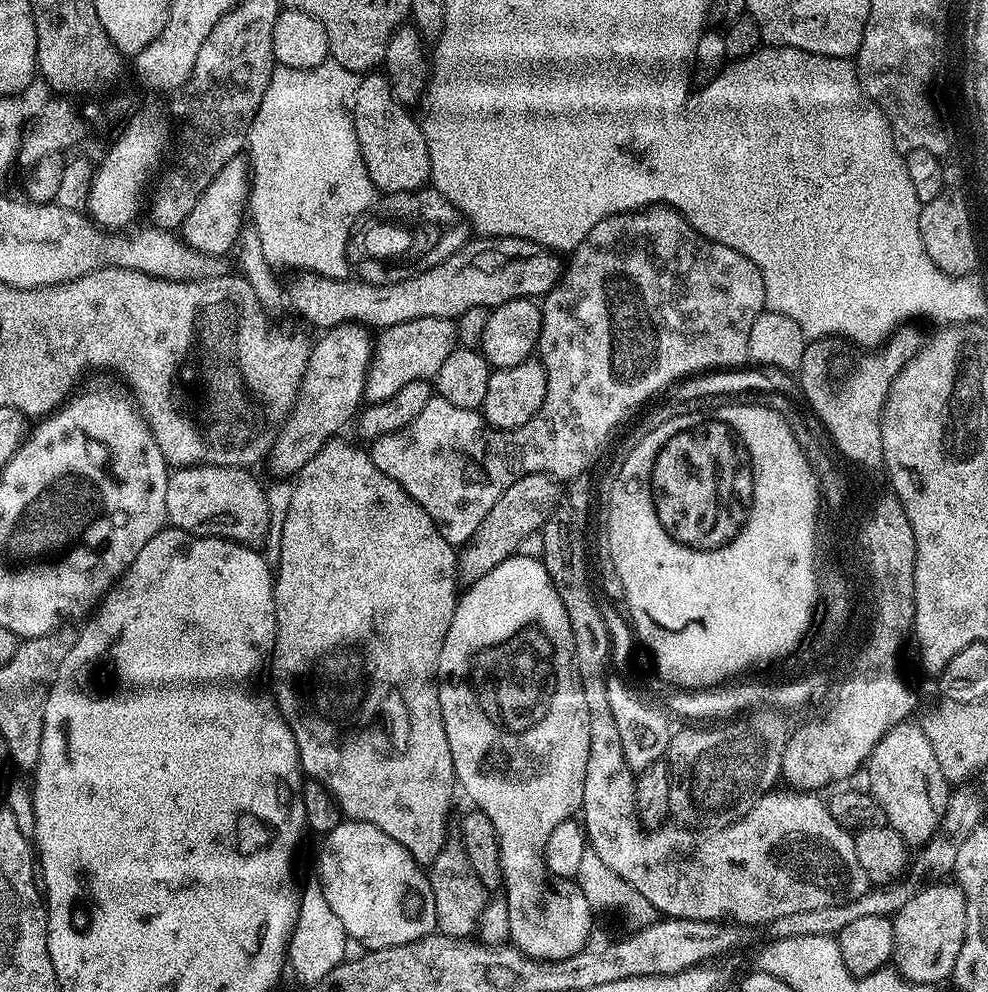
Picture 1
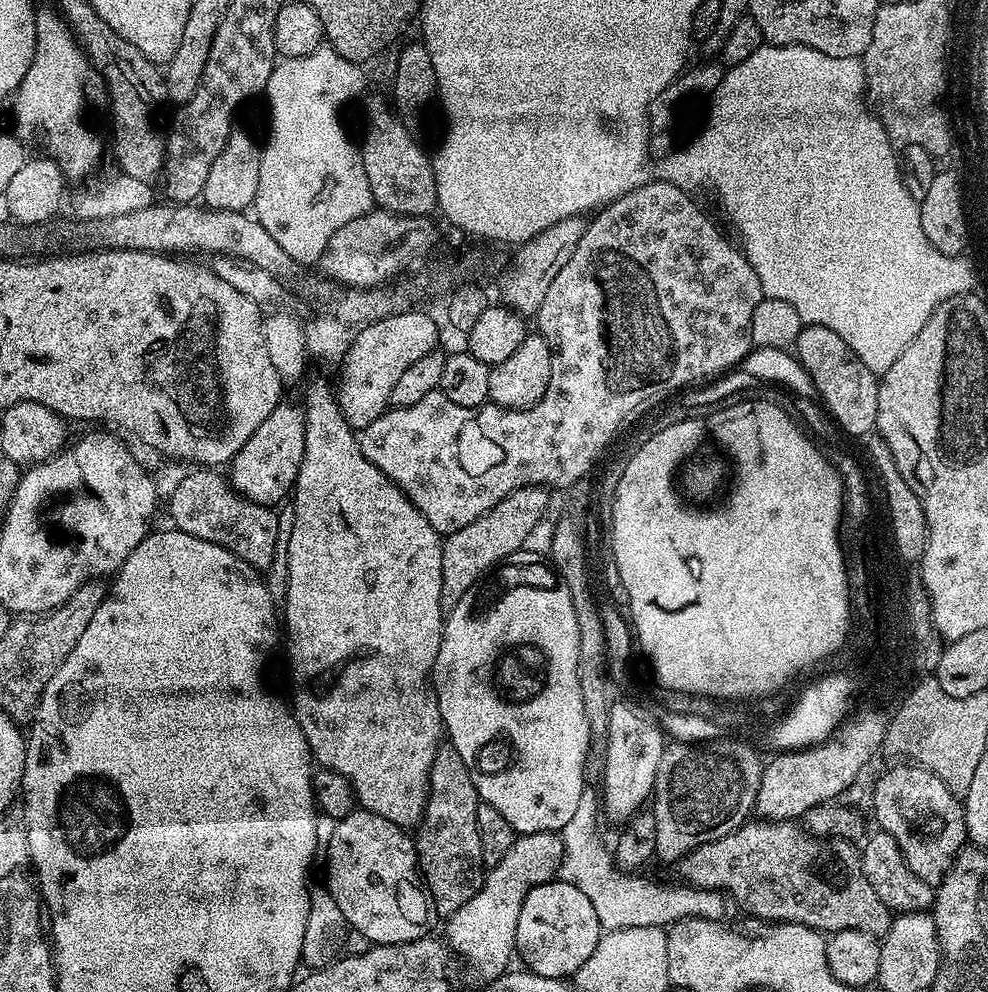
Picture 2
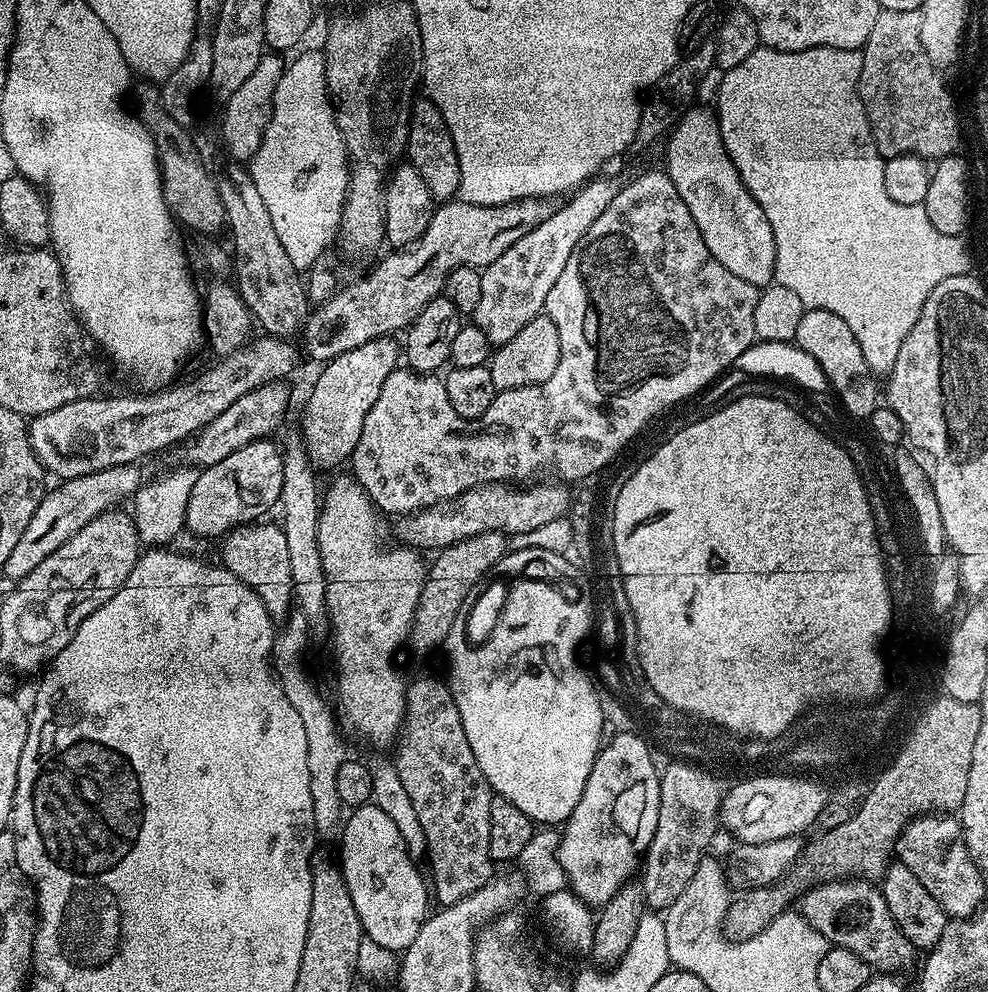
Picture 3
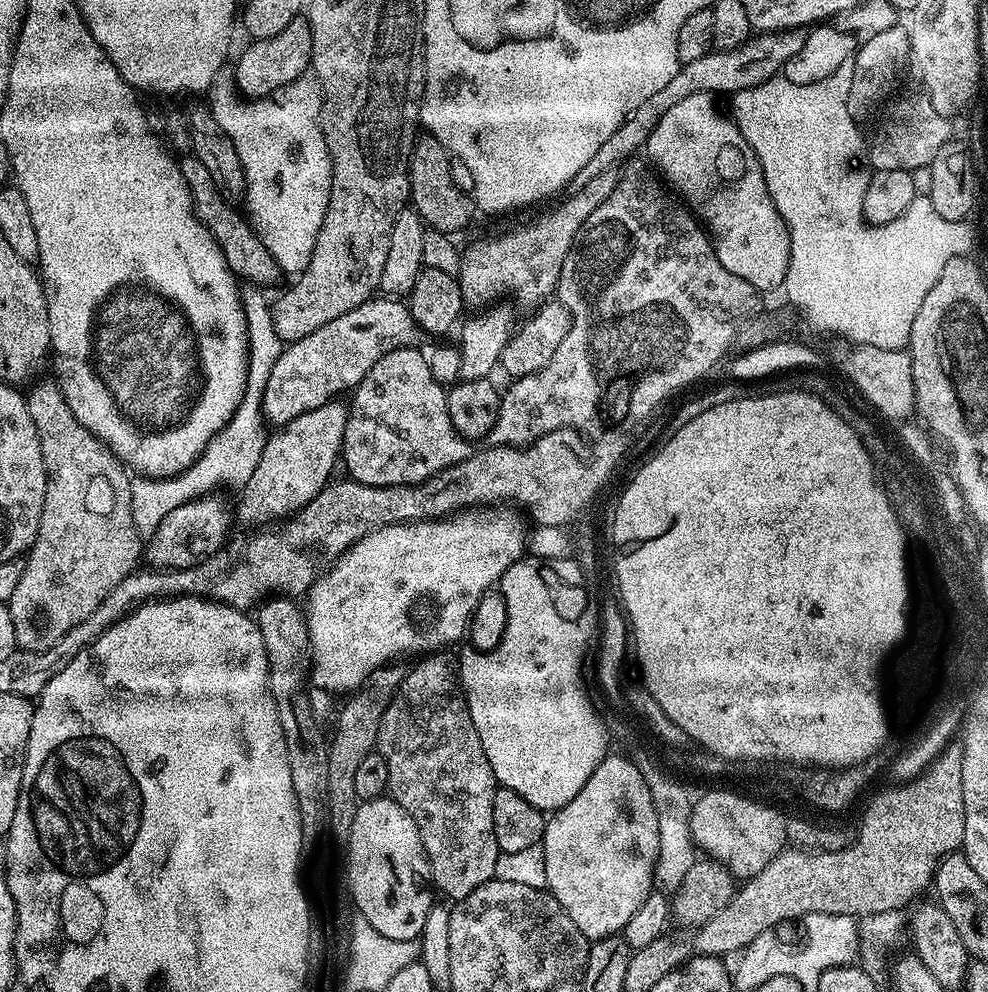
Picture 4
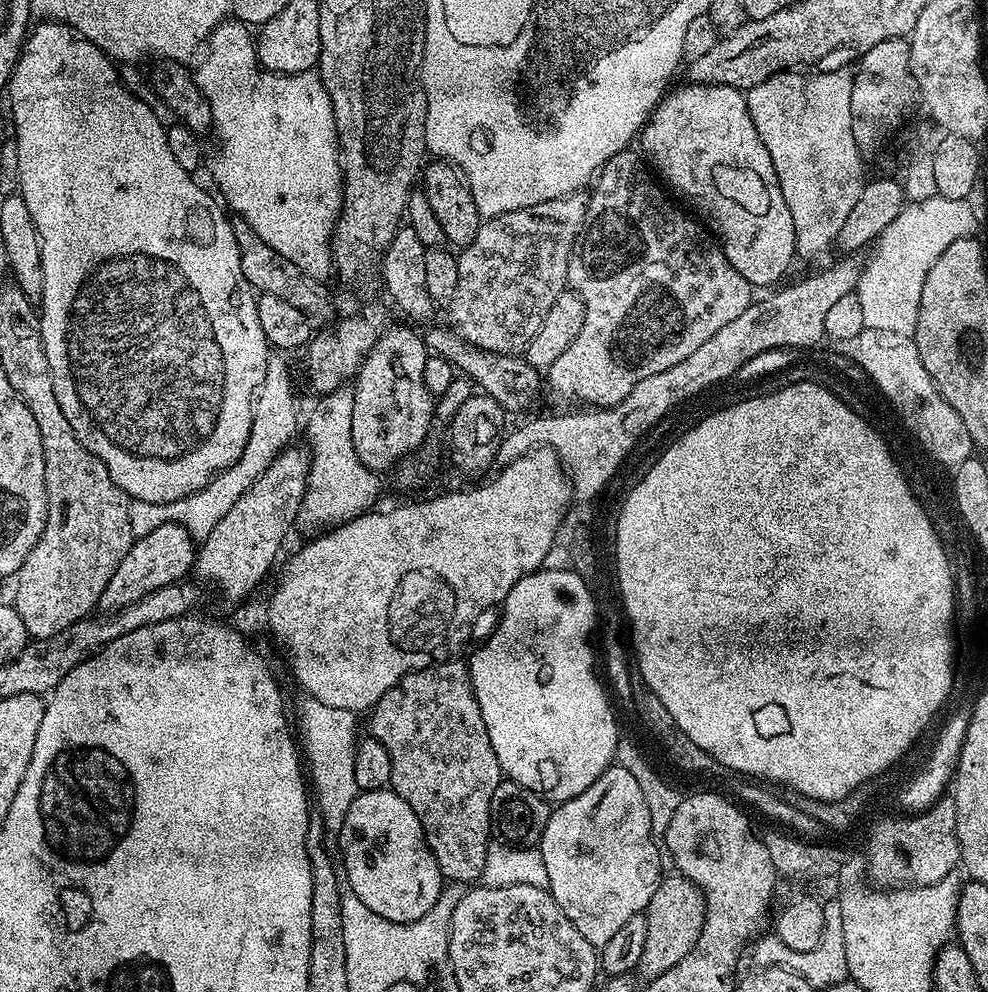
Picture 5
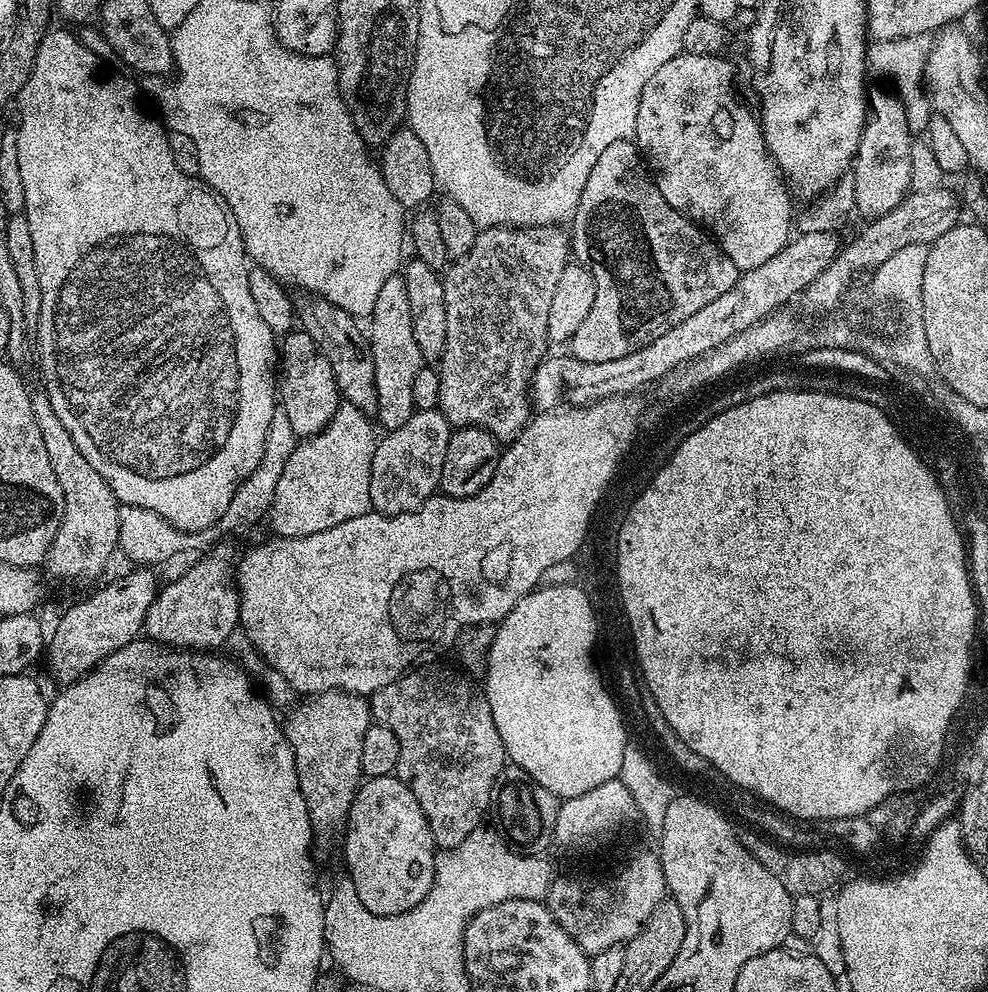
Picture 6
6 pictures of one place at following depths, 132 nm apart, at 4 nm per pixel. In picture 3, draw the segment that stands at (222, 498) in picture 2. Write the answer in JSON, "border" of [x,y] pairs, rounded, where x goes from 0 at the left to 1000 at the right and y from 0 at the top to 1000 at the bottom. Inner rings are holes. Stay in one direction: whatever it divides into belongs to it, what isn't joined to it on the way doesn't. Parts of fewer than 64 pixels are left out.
{"border":[[[256,526],[236,532],[226,541],[227,549],[223,552],[222,564],[226,572],[231,573],[245,587],[249,587],[249,591],[253,591],[257,599],[261,599],[265,611],[269,611],[275,622],[287,623],[298,609],[293,551],[289,550],[289,538],[282,527],[267,527],[271,526]]]}

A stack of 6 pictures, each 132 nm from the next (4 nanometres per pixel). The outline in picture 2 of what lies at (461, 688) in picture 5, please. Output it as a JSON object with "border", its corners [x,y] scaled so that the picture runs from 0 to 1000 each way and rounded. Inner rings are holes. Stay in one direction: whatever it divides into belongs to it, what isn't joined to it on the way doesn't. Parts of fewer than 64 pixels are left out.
{"border":[[[455,752],[446,753],[442,758],[437,775],[433,778],[433,807],[429,814],[429,823],[419,839],[421,870],[433,897],[436,914],[440,922],[446,925],[457,923],[462,917],[472,913],[480,901],[490,891],[492,872],[488,865],[488,849],[484,845],[484,813],[488,809],[482,798],[480,788],[464,760]]]}

